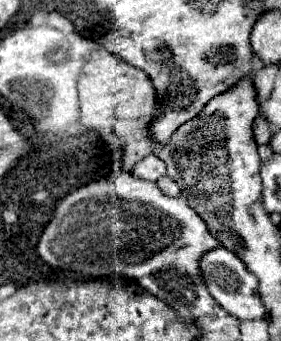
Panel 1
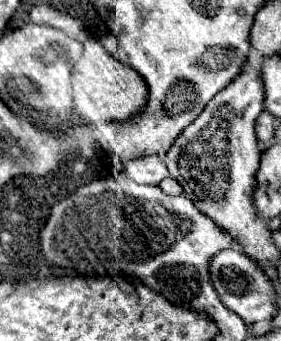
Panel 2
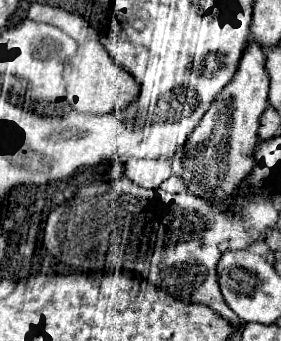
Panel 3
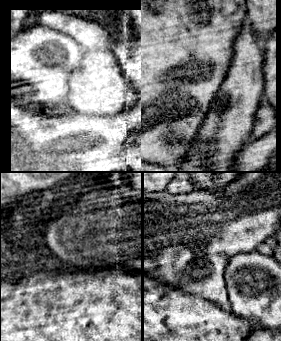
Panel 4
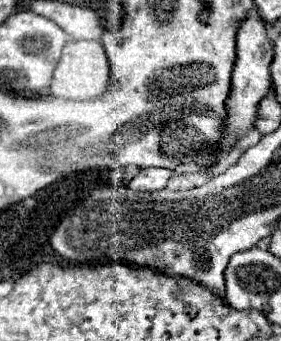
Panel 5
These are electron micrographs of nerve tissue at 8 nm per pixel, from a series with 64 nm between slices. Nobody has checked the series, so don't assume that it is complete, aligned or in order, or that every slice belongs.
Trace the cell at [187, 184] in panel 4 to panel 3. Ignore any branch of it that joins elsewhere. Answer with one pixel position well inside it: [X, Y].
[174, 185]

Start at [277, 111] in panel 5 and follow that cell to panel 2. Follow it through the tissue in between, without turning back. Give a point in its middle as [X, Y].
[266, 127]

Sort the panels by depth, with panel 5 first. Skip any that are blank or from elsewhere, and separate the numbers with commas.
5, 4, 3, 2, 1

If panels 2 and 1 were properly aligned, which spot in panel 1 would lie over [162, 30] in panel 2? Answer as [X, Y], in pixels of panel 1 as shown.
[162, 30]

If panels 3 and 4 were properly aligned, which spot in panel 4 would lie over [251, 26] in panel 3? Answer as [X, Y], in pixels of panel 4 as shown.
[245, 26]

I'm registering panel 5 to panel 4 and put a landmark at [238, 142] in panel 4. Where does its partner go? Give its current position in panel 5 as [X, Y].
[244, 142]

